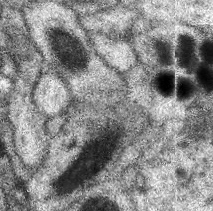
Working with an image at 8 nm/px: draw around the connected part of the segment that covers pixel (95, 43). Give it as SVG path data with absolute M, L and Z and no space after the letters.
M88 33L89 42L101 59L119 73L131 76L131 71L138 65L137 53L128 40L106 37L101 33Z

